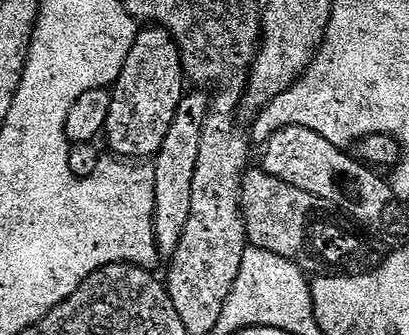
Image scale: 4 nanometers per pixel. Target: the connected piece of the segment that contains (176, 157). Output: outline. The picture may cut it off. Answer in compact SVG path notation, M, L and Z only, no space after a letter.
M186 92L175 111L174 122L167 131L166 141L155 156L155 211L153 212L153 234L157 237L157 252L162 258L172 258L173 252L183 239L183 231L187 231L187 219L191 219L191 187L195 184L195 163L199 163L199 139L203 139L203 123L209 114L210 98L204 92Z

